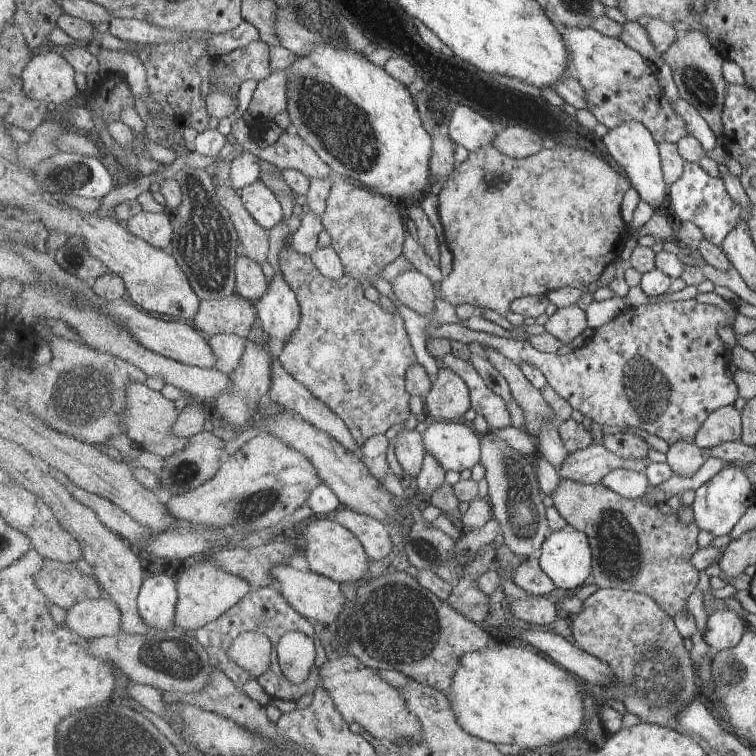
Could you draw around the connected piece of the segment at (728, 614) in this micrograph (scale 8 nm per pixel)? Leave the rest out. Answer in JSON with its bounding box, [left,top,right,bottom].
[704,610,750,652]

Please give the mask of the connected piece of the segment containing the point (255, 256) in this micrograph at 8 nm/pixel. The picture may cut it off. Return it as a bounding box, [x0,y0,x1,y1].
[215,161,269,264]

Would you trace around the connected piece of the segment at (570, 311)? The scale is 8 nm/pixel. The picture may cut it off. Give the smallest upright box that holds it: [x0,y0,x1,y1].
[545,305,588,344]

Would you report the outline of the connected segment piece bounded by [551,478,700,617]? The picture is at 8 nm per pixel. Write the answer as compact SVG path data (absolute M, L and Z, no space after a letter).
M561 478L559 487L555 490L555 493L551 498L553 500L553 506L560 512L563 518L566 519L568 525L587 534L587 537L590 539L591 549L593 550L594 555L594 574L592 581L597 587L600 589L622 589L625 591L635 591L647 594L648 596L651 596L651 598L653 598L671 617L673 617L674 614L677 614L677 612L686 609L685 604L687 604L689 596L695 592L695 588L697 588L697 584L699 584L699 570L695 569L692 562L693 556L700 550L699 546L697 546L697 536L699 536L700 529L696 526L695 521L686 526L681 523L681 520L679 520L677 516L672 515L669 516L669 518L663 518L663 520L661 520L661 516L657 514L657 508L655 508L655 514L653 514L653 512L649 512L651 506L643 504L643 500L624 498L622 495L616 494L613 490L606 488L602 483L589 485Z

